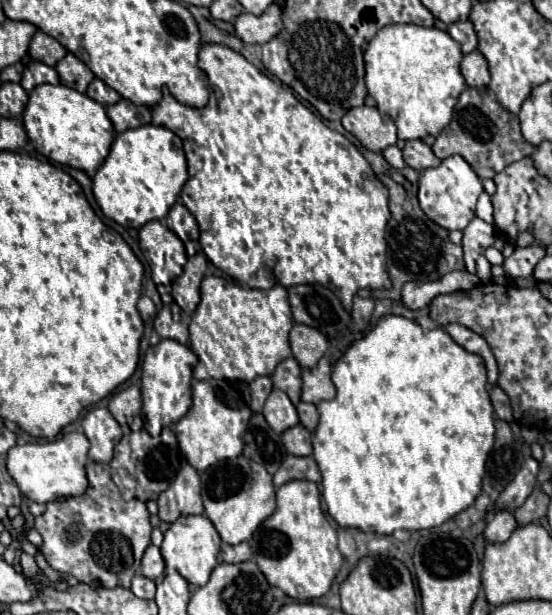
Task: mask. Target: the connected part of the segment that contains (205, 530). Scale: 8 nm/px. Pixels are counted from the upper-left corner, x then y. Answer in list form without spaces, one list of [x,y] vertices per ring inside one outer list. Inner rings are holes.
[[[189,515],[189,517],[179,517],[175,523],[171,523],[161,545],[161,555],[167,567],[179,571],[191,585],[201,587],[207,583],[213,567],[217,565],[219,547],[221,547],[221,537],[213,527],[213,523],[205,515]]]

